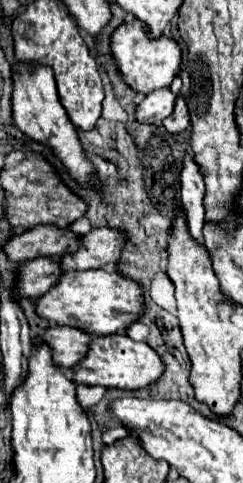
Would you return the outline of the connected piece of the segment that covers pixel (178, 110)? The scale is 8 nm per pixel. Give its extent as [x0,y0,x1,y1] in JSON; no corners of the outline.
[162,97,190,133]

